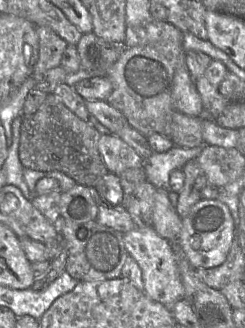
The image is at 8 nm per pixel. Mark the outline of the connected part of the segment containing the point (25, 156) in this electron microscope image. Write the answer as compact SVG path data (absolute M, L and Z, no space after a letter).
M50 92L35 113L22 116L19 160L24 168L34 171L59 171L72 178L77 185L96 187L108 172L98 150L100 136L101 134L93 126L81 120Z

